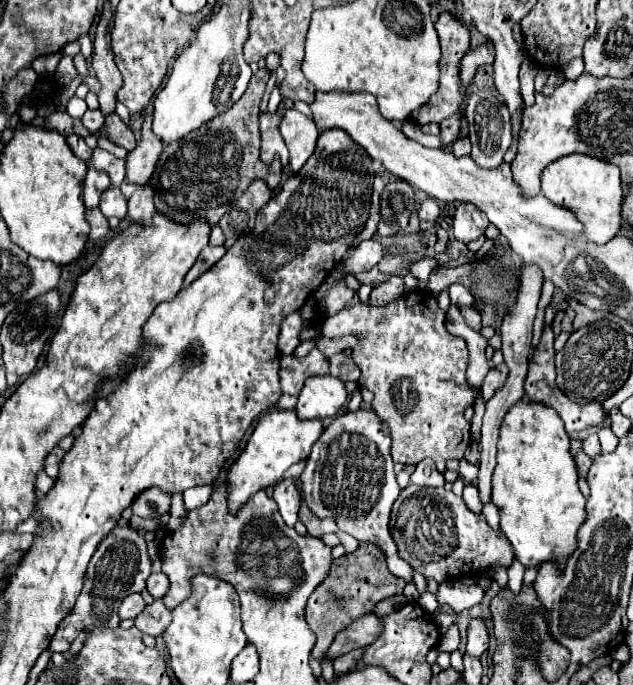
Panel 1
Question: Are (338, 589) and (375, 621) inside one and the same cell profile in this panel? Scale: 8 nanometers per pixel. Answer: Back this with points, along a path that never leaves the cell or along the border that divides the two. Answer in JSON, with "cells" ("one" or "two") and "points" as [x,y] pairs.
{"cells":"two","points":[[322,661],[322,657],[326,654],[326,649],[329,649],[335,636],[342,629],[352,624],[357,618],[373,613]]}

